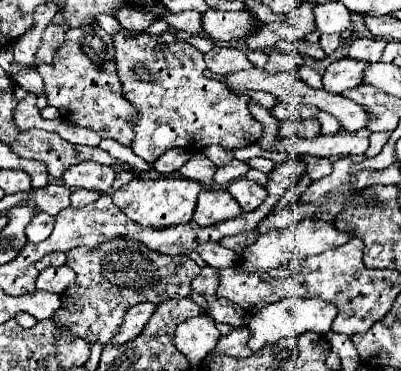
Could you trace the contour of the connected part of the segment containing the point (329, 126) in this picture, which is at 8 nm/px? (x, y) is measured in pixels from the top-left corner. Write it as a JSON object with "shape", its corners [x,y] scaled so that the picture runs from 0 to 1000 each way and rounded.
{"shape":[[[815,302],[796,307],[796,329],[800,329],[800,367],[830,367],[830,361],[840,361],[850,350],[845,329]]]}

